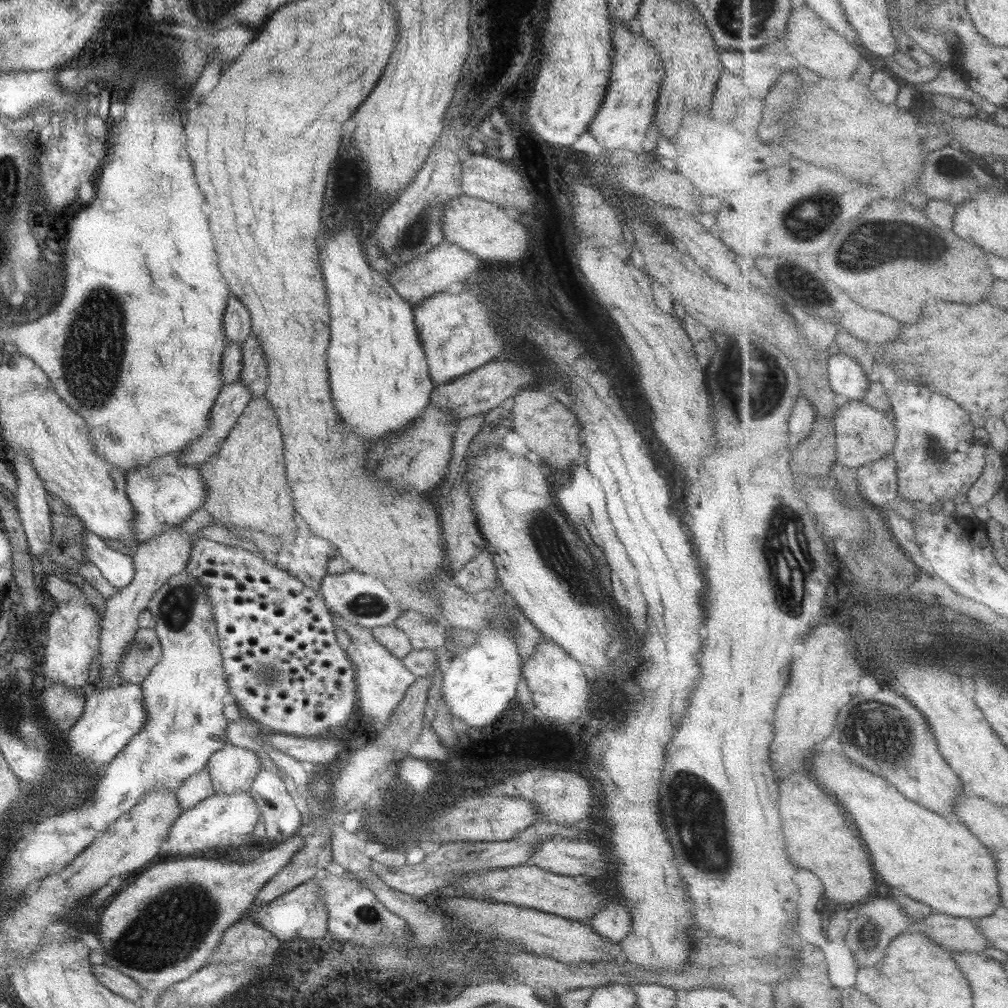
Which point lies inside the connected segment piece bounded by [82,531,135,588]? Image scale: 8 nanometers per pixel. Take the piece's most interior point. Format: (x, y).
(118, 569)

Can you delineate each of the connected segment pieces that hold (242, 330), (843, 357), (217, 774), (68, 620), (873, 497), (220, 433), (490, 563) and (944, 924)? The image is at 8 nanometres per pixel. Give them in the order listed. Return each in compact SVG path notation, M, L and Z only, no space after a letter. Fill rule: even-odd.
M230 294L230 298L228 298L227 307L224 311L224 337L227 344L231 342L240 342L242 343L246 340L251 332L252 332L252 318L250 315L250 311L246 306L244 306L236 297Z
M846 353L834 354L829 367L831 383L838 395L845 395L852 401L866 400L873 382L865 366Z
M226 744L212 755L205 768L212 779L213 794L222 795L249 792L262 765L254 752Z
M48 575L44 588L56 602L56 608L49 614L46 621L44 655L38 662L39 671L44 674L47 683L61 684L68 690L71 688L81 690L86 695L92 694L95 686L88 683L88 672L99 650L101 617L89 600L86 603L81 600L82 596L86 598L84 591L63 576Z
M894 454L865 464L858 470L858 477L867 492L867 498L880 509L900 494L899 462Z
M241 380L224 384L212 405L207 429L181 450L179 464L199 466L208 462L220 450L223 440L251 399L250 391Z
M487 550L453 572L456 586L464 592L490 590L497 578L496 565Z
M935 912L927 919L916 920L925 926L925 934L950 951L984 952L991 942L979 933L978 924L968 917Z

